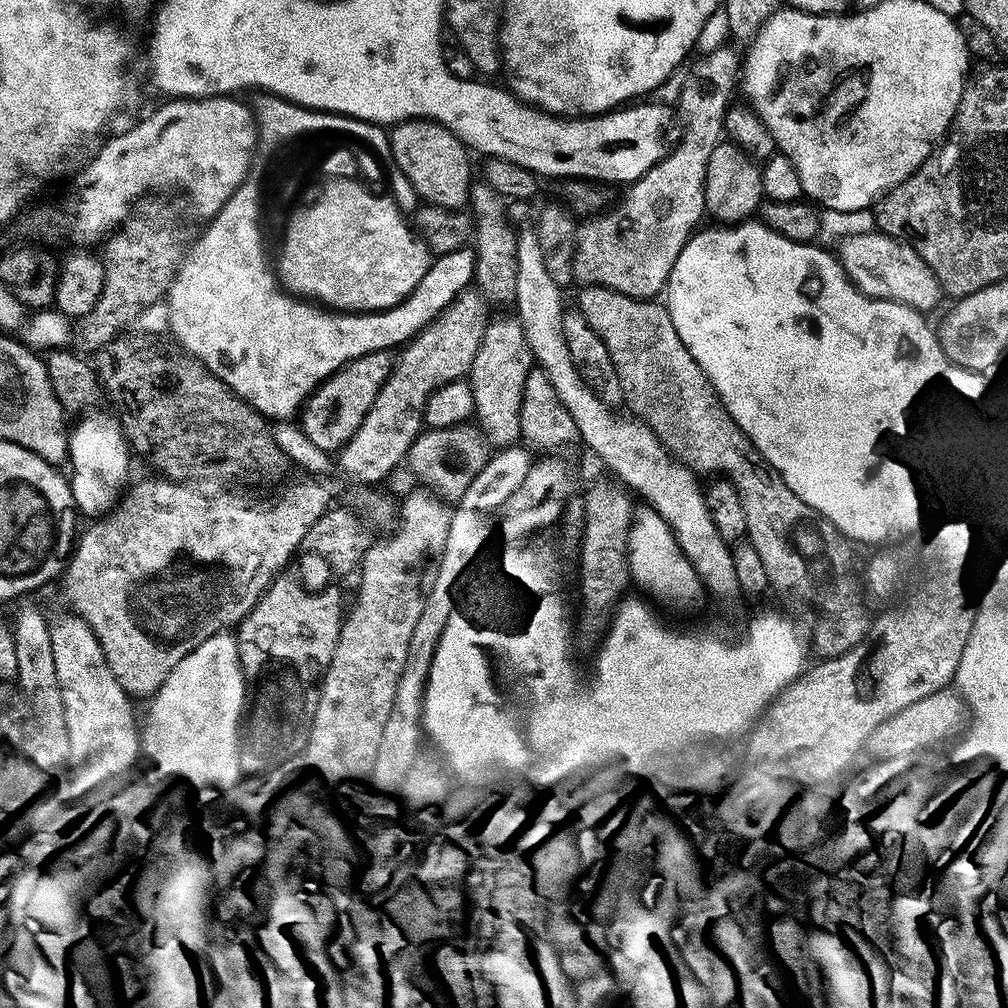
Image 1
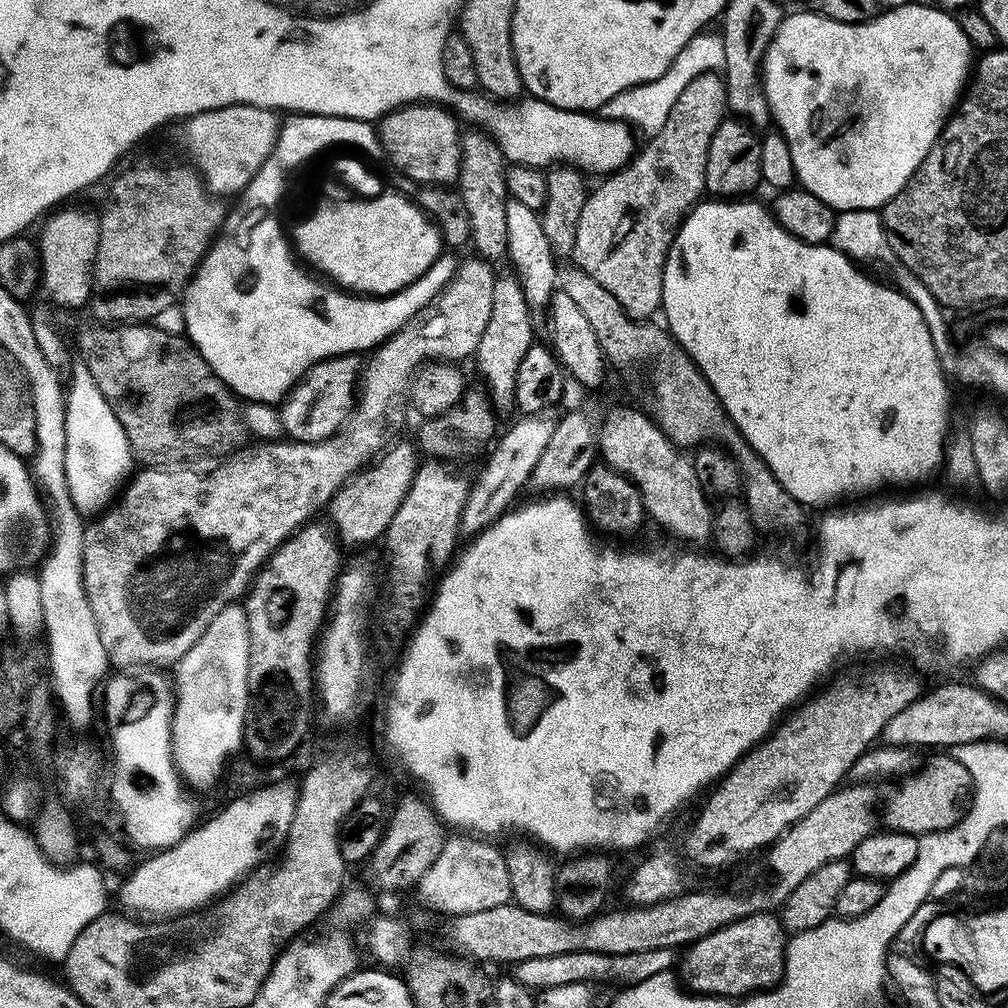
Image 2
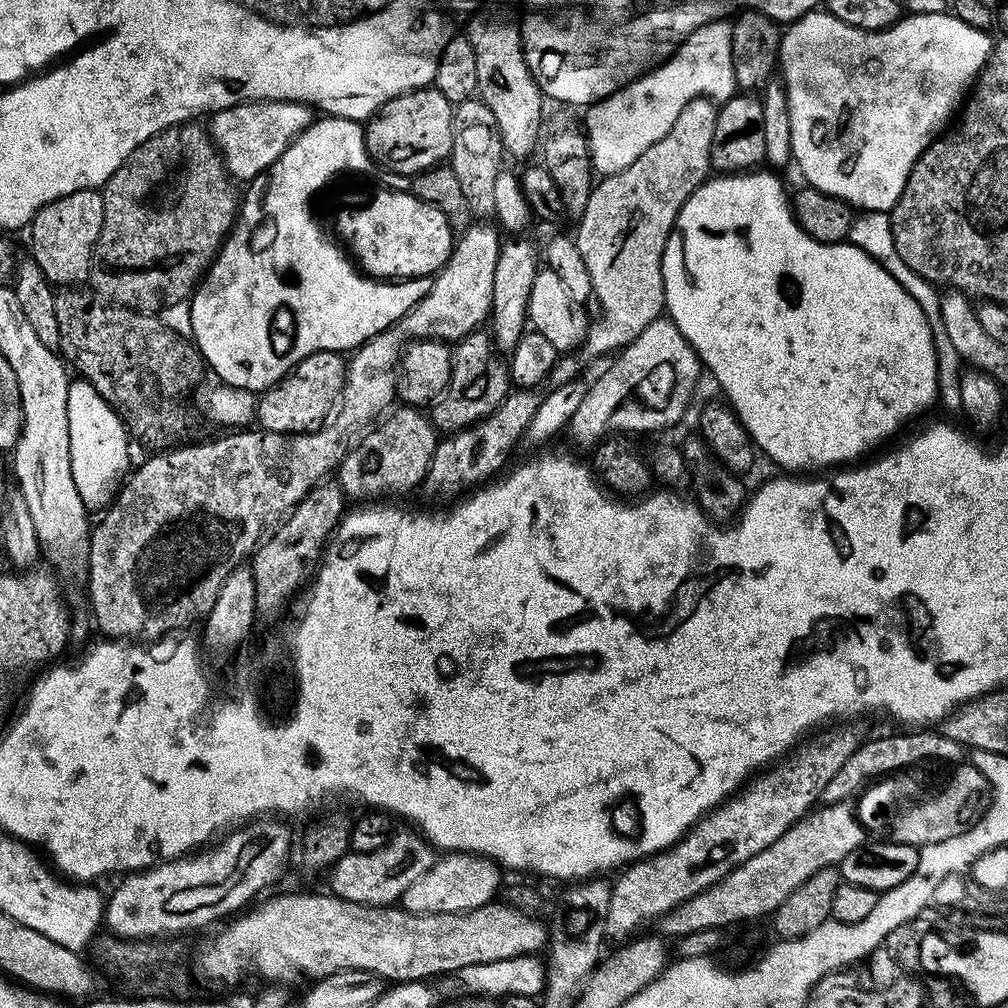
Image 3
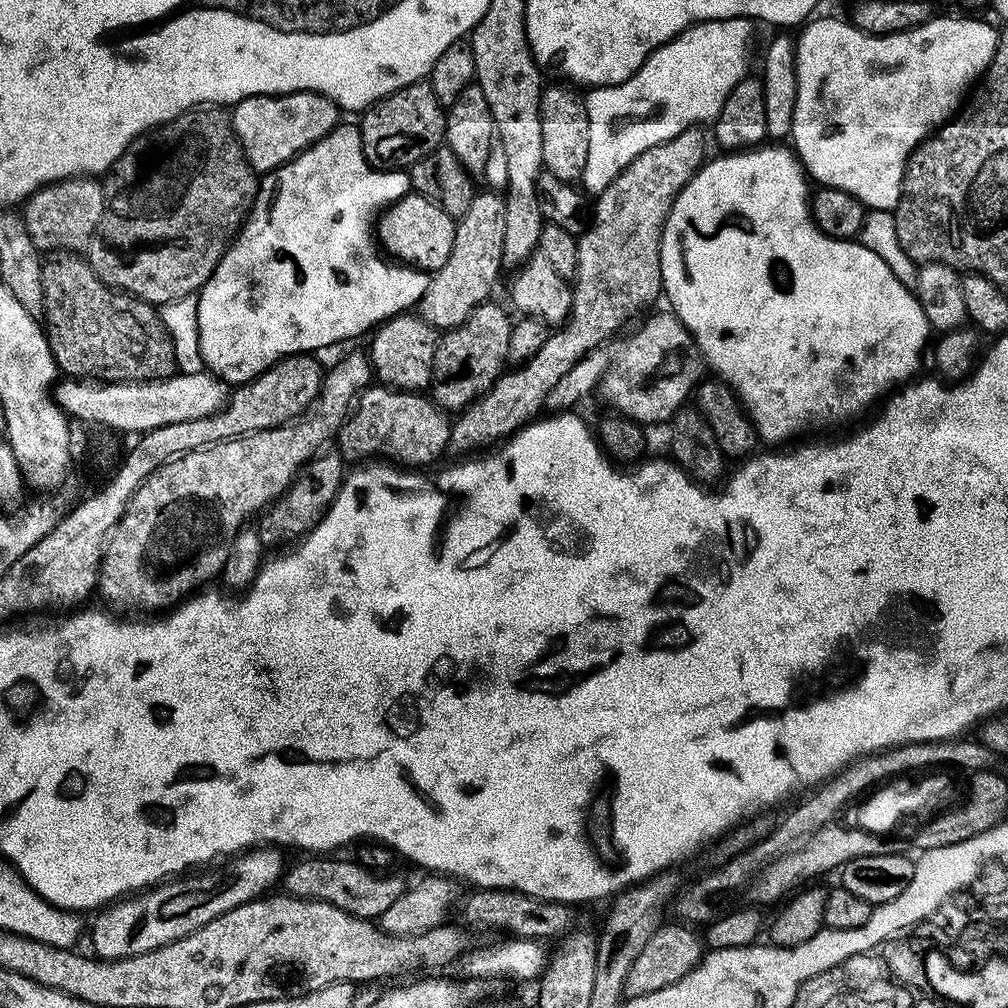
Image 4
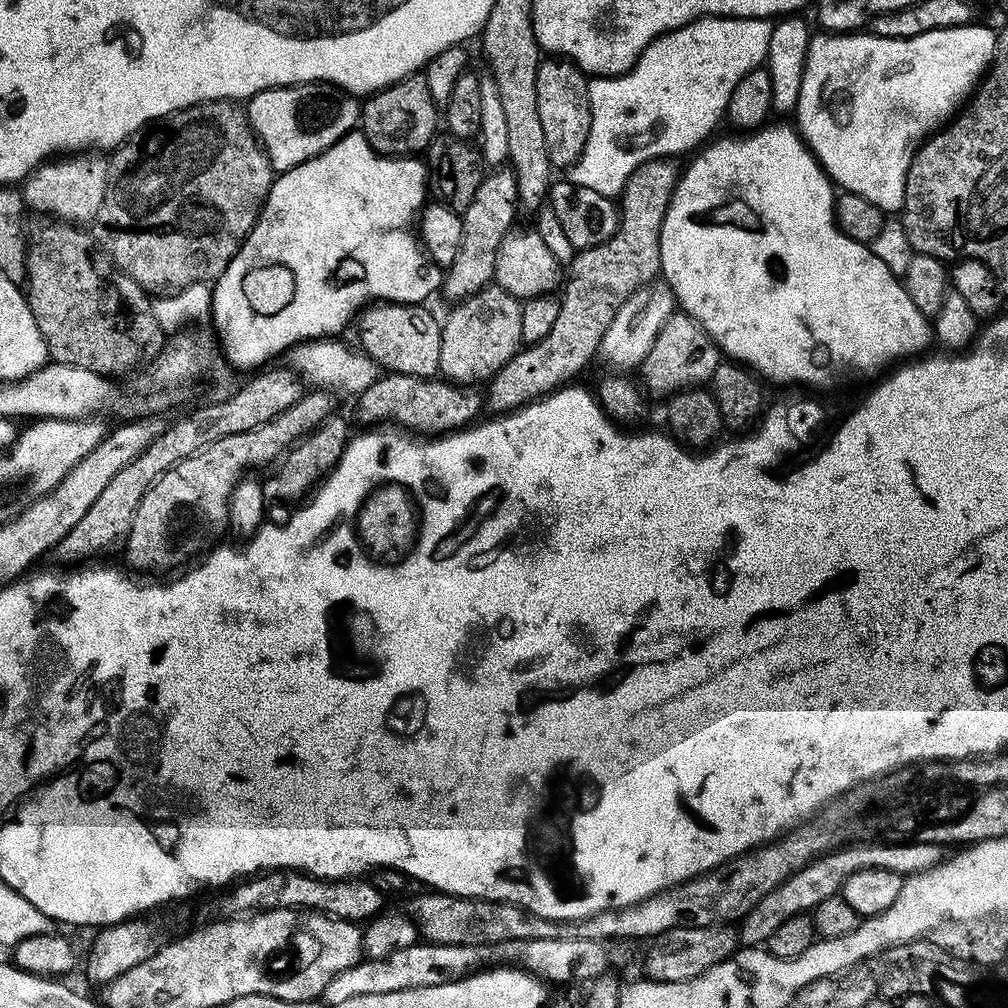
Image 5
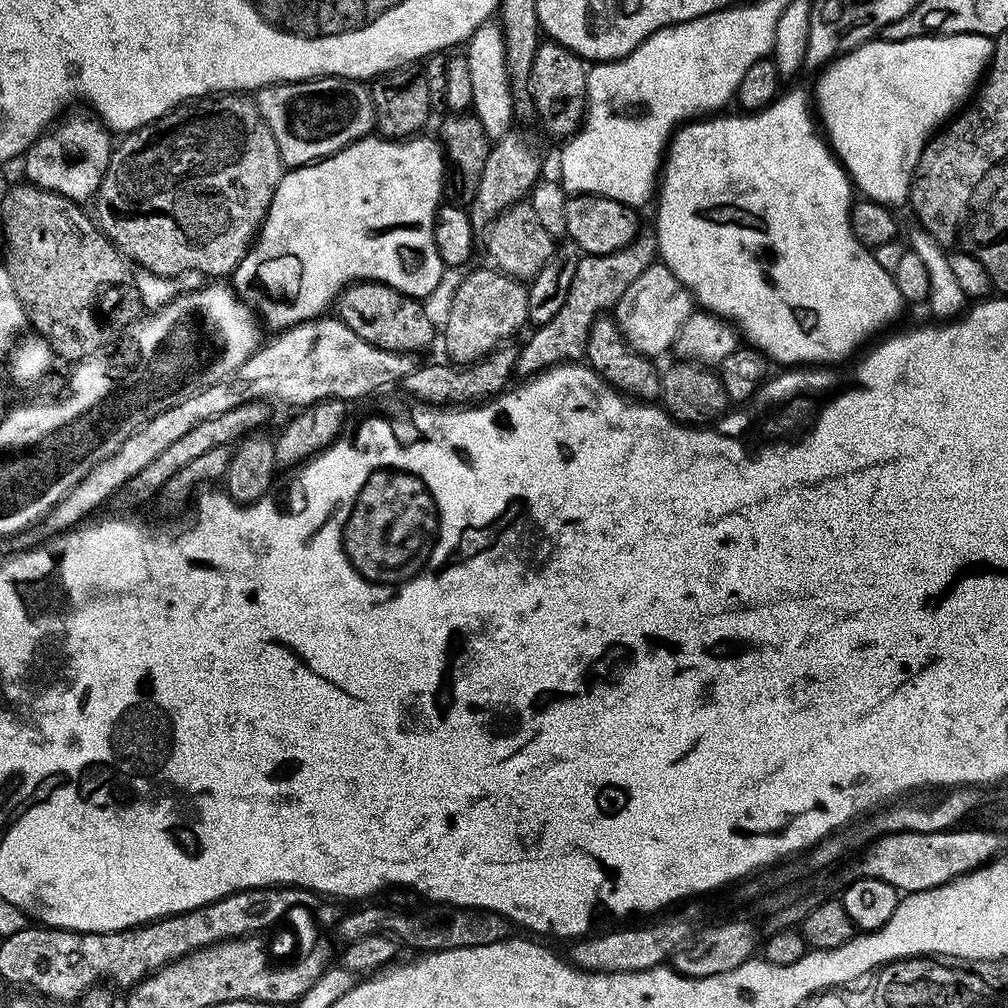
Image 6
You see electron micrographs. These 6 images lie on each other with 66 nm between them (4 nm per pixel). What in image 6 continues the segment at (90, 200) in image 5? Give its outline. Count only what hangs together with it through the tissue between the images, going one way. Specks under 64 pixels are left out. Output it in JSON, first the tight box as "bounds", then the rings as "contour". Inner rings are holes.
{"bounds":[24,114,114,204],"contour":[[[92,114],[72,116],[58,128],[41,135],[24,155],[25,179],[37,188],[60,193],[72,201],[84,204],[96,194],[112,157],[114,140],[104,122]]]}

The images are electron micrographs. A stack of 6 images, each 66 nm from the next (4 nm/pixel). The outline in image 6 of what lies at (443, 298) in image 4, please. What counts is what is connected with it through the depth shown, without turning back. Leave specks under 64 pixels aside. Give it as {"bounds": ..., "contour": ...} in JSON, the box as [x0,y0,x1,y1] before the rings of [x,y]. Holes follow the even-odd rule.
{"bounds":[470,130,541,229],"contour":[[[519,130],[507,132],[503,138],[489,147],[486,170],[482,170],[482,182],[478,182],[476,197],[470,205],[472,226],[487,229],[513,204],[519,204],[531,193],[532,185],[541,179],[540,156]]]}

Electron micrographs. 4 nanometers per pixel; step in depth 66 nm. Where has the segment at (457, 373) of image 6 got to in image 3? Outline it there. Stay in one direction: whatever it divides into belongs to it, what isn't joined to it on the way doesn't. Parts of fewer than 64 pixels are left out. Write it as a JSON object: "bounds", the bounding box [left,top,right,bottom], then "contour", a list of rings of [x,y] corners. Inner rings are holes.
{"bounds":[336,406,438,502],"contour":[[[416,406],[393,407],[375,427],[363,433],[360,442],[358,440],[352,447],[349,447],[343,462],[341,462],[340,467],[336,471],[336,479],[347,499],[364,502],[367,501],[364,499],[370,496],[400,496],[403,492],[408,492],[411,488],[418,487],[423,480],[425,483],[432,462],[438,455],[438,449],[436,449],[438,433],[432,427],[431,419],[425,413],[423,416],[420,412],[423,411]]]}

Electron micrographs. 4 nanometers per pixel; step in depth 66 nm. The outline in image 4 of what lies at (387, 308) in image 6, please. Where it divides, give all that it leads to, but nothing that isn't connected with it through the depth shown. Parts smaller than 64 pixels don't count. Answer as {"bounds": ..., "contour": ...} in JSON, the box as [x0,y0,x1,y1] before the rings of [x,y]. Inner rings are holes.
{"bounds":[370,314,438,392],"contour":[[[419,314],[394,316],[379,325],[371,333],[370,339],[372,339],[370,359],[375,377],[381,385],[406,392],[420,392],[433,383],[438,330],[432,324],[427,324],[423,316]]]}

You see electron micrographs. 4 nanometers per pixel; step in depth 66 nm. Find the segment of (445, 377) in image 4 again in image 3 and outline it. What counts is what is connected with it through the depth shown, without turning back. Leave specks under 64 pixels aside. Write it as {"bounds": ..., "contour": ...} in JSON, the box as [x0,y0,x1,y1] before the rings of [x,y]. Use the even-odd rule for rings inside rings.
{"bounds":[430,330,510,433],"contour":[[[477,330],[465,336],[452,352],[452,373],[444,395],[430,408],[432,427],[437,433],[463,433],[465,428],[491,416],[510,391],[510,372],[499,360],[498,349],[487,331]]]}

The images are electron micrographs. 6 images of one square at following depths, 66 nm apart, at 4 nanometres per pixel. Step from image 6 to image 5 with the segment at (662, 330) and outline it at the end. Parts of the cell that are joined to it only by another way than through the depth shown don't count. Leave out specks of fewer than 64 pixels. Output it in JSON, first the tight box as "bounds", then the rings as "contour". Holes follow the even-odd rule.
{"bounds":[597,278,676,372],"contour":[[[657,278],[640,287],[619,307],[617,314],[599,344],[597,359],[604,362],[610,370],[630,372],[637,369],[645,360],[650,347],[657,340],[662,326],[676,310],[675,296],[667,281]]]}

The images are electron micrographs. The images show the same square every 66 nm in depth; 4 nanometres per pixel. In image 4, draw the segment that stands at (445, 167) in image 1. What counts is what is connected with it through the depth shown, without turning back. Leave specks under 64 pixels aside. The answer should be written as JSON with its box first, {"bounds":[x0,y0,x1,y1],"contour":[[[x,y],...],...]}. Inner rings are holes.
{"bounds":[358,82,445,170],"contour":[[[421,82],[399,88],[398,91],[377,100],[371,108],[363,109],[361,116],[364,117],[358,121],[362,154],[374,168],[383,169],[387,166],[392,170],[411,169],[414,162],[418,162],[423,156],[444,144],[445,115],[445,105],[441,104],[440,99],[434,94],[431,83]]]}

